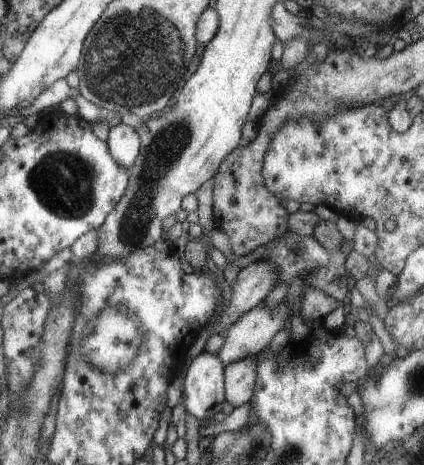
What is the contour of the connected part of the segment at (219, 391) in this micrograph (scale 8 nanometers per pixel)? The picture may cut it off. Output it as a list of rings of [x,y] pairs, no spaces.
[[[201,351],[185,372],[181,390],[185,411],[200,423],[213,419],[224,401],[224,364],[217,353]]]

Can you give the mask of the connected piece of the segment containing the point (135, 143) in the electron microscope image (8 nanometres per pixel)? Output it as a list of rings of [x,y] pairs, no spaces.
[[[120,122],[108,130],[106,141],[115,162],[128,169],[138,155],[140,147],[140,140],[136,131]]]

